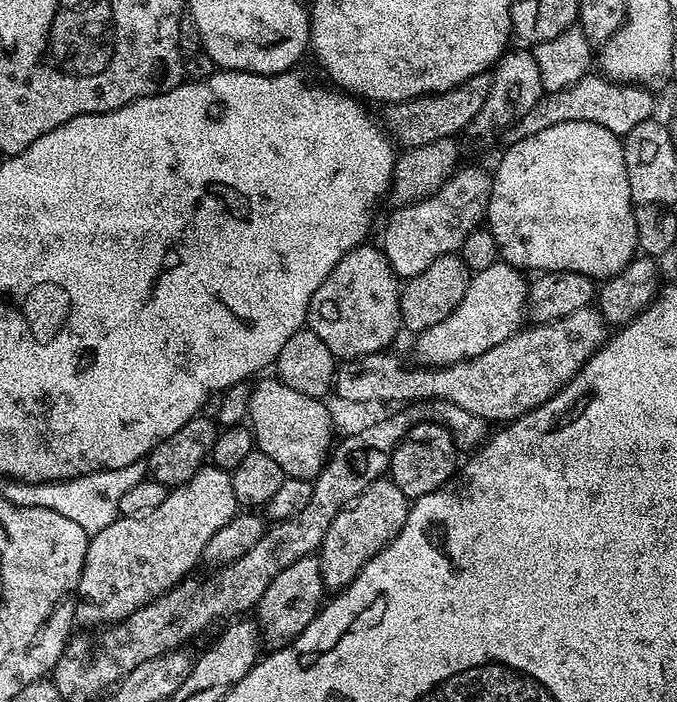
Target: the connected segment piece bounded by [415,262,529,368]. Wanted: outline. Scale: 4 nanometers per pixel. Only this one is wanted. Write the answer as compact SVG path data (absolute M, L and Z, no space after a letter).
M497 262L494 266L486 266L486 270L475 273L468 281L468 289L458 302L458 306L438 326L430 326L426 331L419 333L416 340L416 356L421 365L433 368L442 368L449 364L457 364L463 360L474 358L478 354L486 354L498 342L506 342L521 327L526 316L526 299L528 296L529 281L524 280L525 273L510 264Z

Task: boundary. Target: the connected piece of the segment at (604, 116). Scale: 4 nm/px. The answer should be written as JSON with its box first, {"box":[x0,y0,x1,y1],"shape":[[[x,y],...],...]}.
{"box":[558,74,652,137],"shape":[[[589,74],[578,82],[558,90],[558,122],[594,122],[606,126],[615,136],[623,137],[638,122],[649,119],[652,96],[647,89],[635,85],[621,85],[600,74]]]}

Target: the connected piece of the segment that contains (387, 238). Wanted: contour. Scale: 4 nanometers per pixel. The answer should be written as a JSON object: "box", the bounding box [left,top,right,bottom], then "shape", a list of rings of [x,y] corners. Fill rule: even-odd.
{"box":[382,170,492,278],"shape":[[[457,170],[452,177],[430,196],[414,204],[397,207],[396,213],[384,228],[382,251],[397,277],[407,278],[422,274],[434,258],[459,253],[462,242],[485,223],[488,203],[492,197],[492,180],[462,180]]]}

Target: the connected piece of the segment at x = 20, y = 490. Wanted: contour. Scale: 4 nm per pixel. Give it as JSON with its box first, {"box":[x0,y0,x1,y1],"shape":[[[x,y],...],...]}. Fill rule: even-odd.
{"box":[2,460,146,534],"shape":[[[144,460],[134,462],[130,466],[122,466],[118,470],[102,470],[94,474],[79,476],[73,480],[61,480],[50,484],[25,484],[8,482],[2,488],[2,494],[10,502],[27,508],[45,508],[54,510],[54,514],[62,514],[62,518],[70,518],[70,522],[78,522],[82,530],[95,534],[106,530],[120,516],[120,503],[133,486],[138,486],[146,478]]]}

